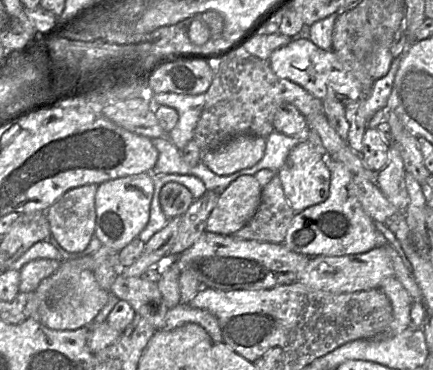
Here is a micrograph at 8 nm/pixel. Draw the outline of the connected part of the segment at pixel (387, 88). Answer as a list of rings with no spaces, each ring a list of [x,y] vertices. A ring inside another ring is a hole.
[[[402,56],[393,58],[386,75],[374,81],[369,95],[359,105],[358,114],[366,120],[369,120],[379,109],[386,107],[401,58]]]

